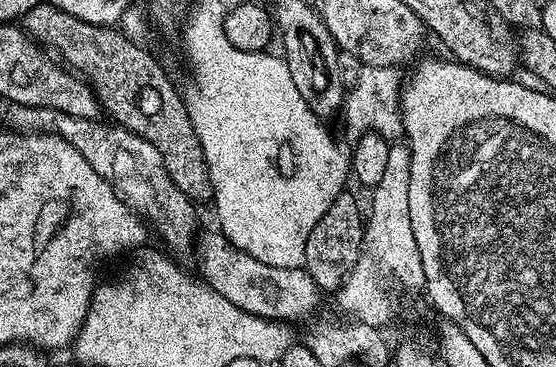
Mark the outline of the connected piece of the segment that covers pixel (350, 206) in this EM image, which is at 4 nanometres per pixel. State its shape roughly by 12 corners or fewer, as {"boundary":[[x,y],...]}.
{"boundary":[[350,190],[308,234],[306,273],[337,293],[362,250],[364,208]]}

